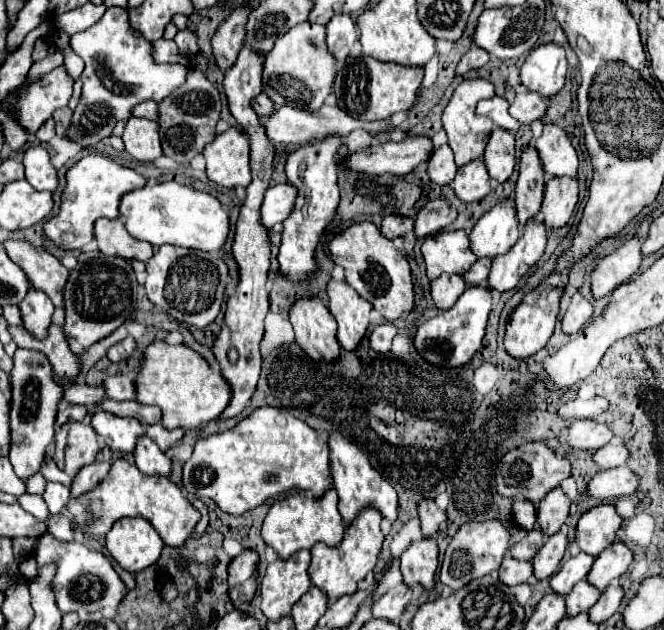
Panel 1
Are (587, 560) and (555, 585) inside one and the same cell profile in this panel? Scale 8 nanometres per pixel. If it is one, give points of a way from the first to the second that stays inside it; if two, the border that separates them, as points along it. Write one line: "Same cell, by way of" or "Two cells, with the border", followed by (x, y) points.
Same cell, by way of (563, 587)

